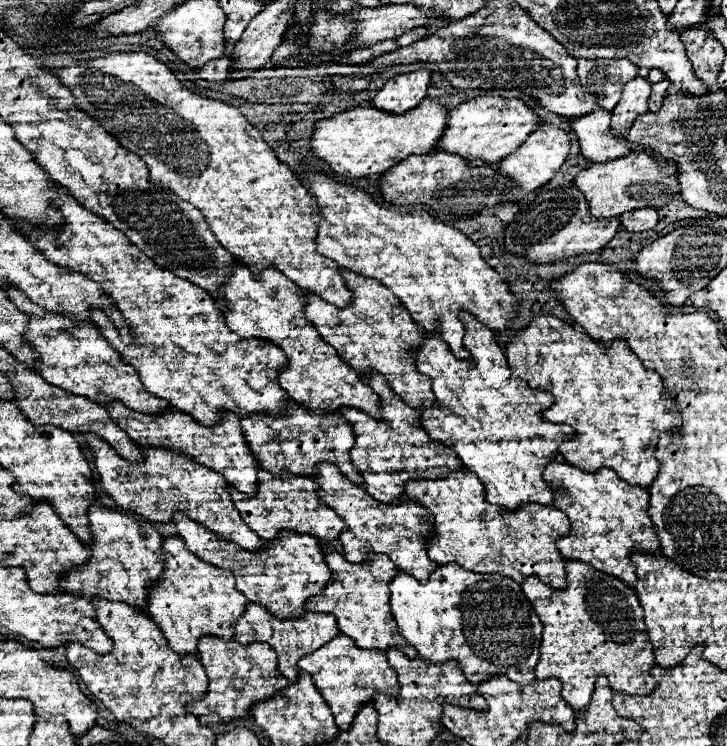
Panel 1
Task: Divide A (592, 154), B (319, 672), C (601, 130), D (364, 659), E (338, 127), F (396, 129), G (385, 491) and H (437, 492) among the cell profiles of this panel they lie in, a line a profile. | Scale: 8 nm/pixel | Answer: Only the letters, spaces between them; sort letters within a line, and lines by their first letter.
A C
B D
E F
G
H

